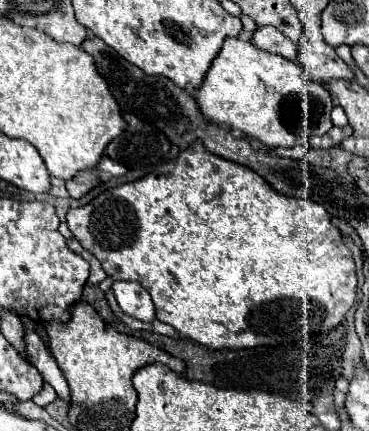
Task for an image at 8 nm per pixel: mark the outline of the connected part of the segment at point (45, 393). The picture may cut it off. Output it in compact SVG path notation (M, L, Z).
M46 384L46 386L40 390L40 394L34 398L34 402L36 402L38 406L46 406L46 404L50 404L54 398L56 398L54 388L52 388L50 384Z

